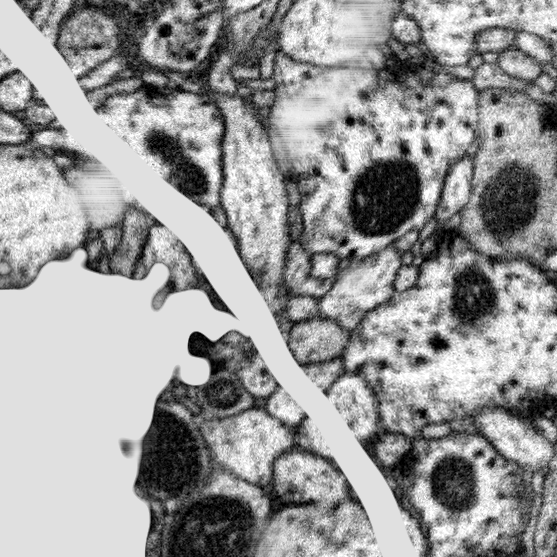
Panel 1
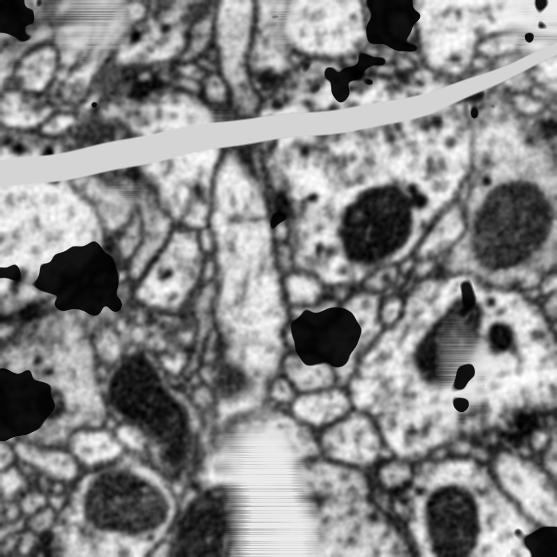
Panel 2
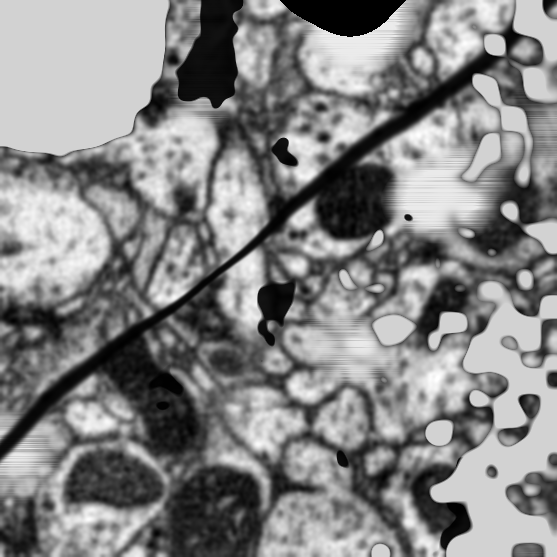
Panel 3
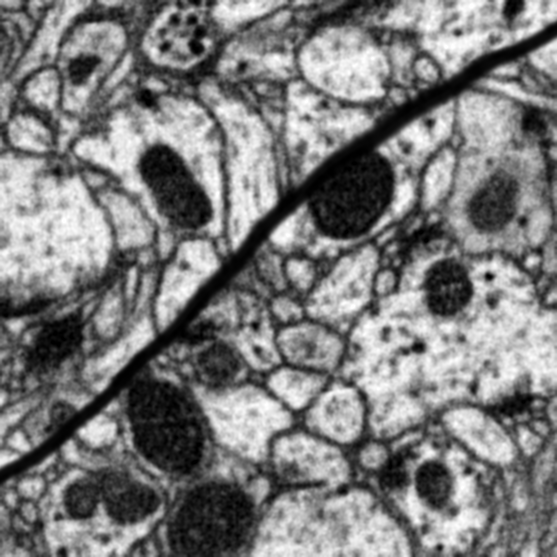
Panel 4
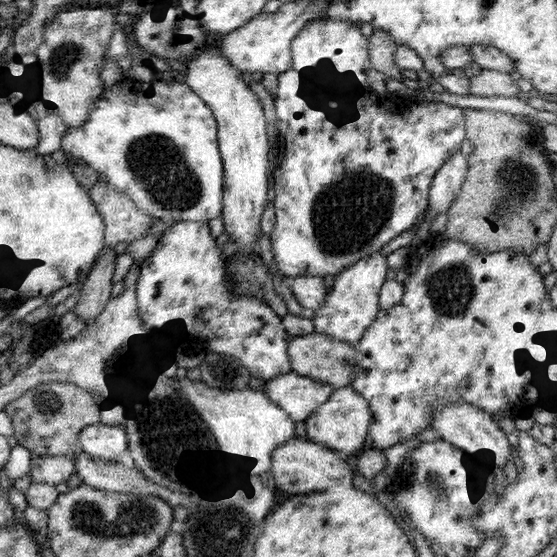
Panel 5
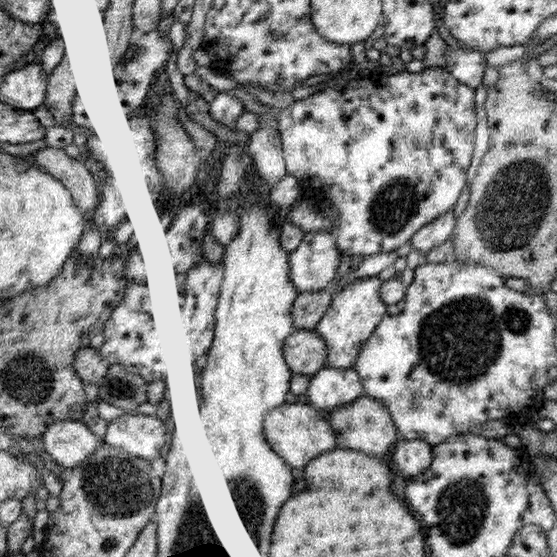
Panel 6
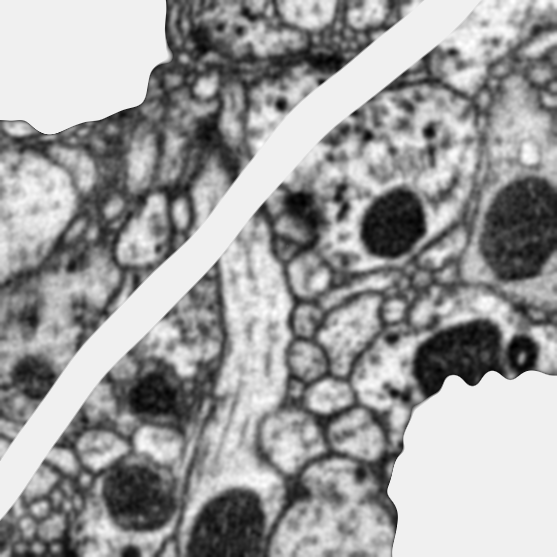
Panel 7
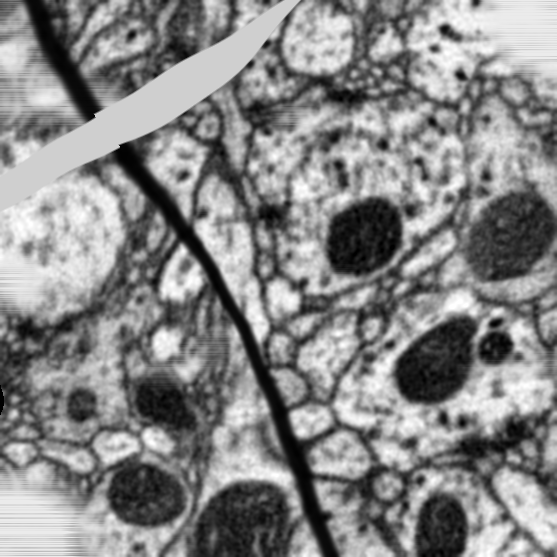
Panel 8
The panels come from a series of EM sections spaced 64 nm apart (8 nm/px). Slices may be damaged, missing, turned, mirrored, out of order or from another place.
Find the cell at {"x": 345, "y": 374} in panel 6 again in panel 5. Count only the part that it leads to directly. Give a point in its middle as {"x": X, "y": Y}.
{"x": 299, "y": 395}

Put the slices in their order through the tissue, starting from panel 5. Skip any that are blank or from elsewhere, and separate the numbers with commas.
5, 4, 1, 3, 2, 8, 7, 6

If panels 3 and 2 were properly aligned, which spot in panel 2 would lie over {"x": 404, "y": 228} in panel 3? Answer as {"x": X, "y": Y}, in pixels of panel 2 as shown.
{"x": 417, "y": 247}

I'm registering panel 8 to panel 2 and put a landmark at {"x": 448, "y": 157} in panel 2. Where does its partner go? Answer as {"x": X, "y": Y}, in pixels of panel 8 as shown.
{"x": 443, "y": 169}

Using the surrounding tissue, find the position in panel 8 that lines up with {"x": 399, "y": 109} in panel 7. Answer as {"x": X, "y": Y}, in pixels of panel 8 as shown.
{"x": 378, "y": 117}

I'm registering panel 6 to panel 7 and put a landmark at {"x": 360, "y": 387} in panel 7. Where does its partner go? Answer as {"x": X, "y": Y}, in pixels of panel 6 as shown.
{"x": 365, "y": 374}

